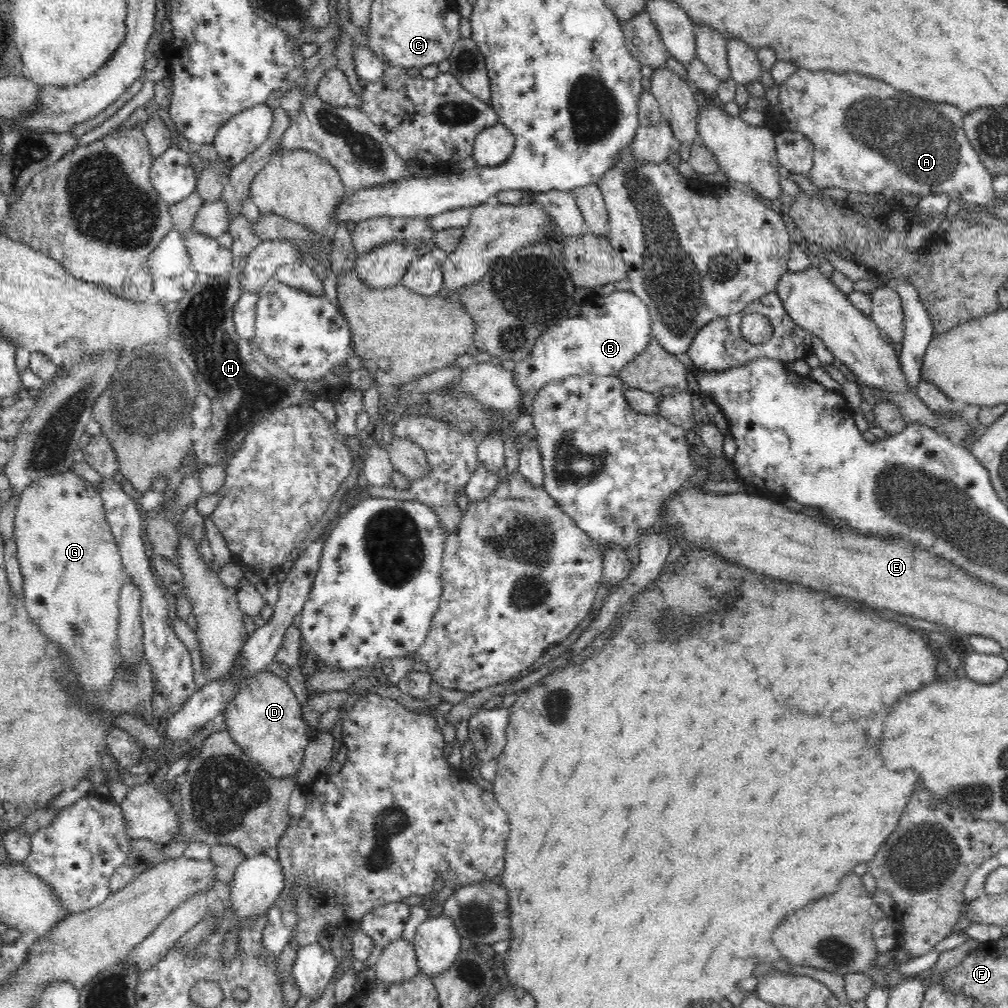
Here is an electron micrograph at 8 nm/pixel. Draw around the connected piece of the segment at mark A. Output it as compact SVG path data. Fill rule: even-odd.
M797 68L796 72L779 87L780 96L778 104L769 106L766 110L766 114L764 114L767 123L766 127L772 132L781 132L782 130L797 131L807 136L813 142L813 168L808 173L808 176L818 189L836 187L849 192L864 192L870 195L884 192L890 192L895 195L897 192L904 192L904 194L918 194L920 197L936 194L950 194L950 192L953 192L961 194L961 200L964 204L973 204L975 206L992 204L992 202L998 200L996 192L992 189L993 177L989 173L989 170L986 170L982 161L978 159L978 154L970 144L963 128L964 115L956 106L926 101L908 92L894 90L892 86L888 86L888 84L884 84L884 82L880 82L880 80L868 78L868 76L836 73L834 71L828 72L828 70L810 71L804 68Z

